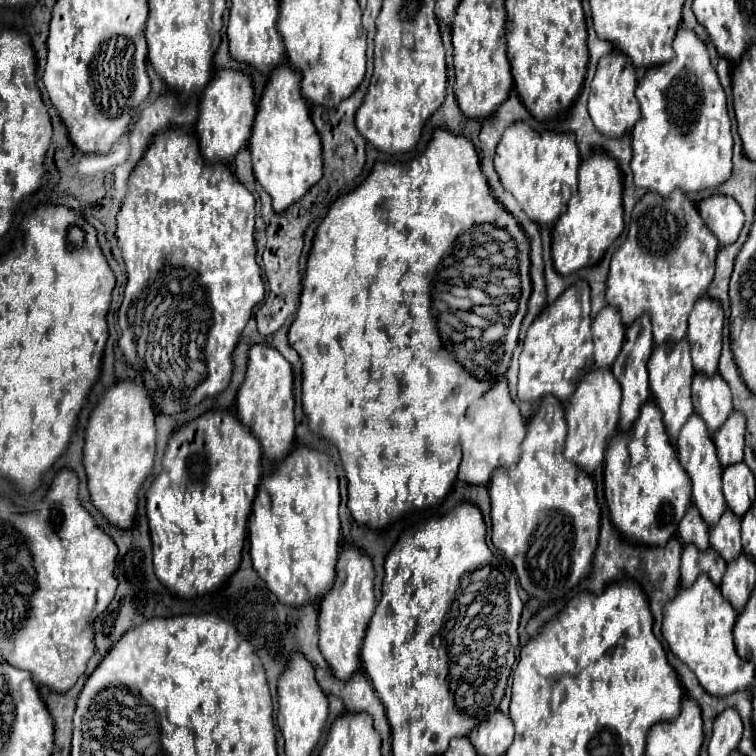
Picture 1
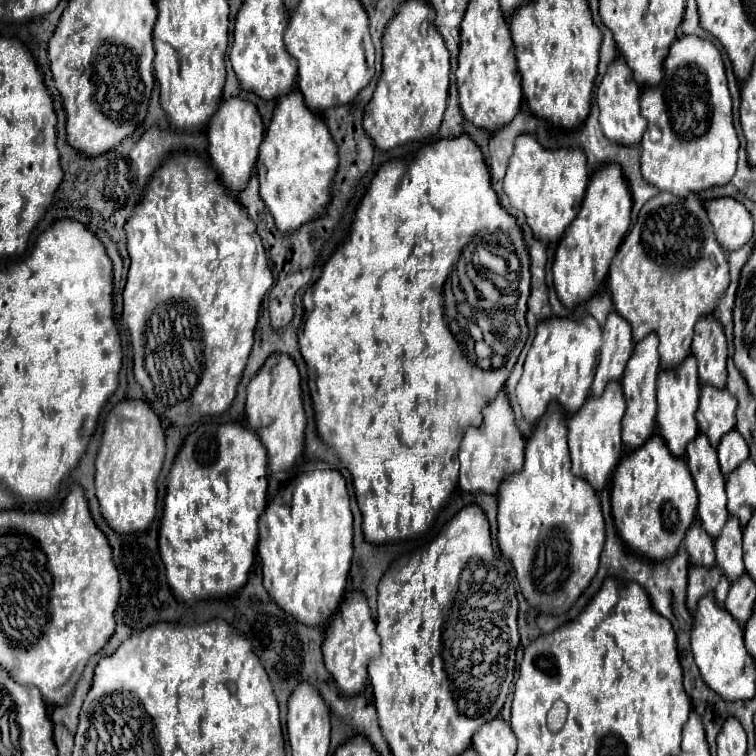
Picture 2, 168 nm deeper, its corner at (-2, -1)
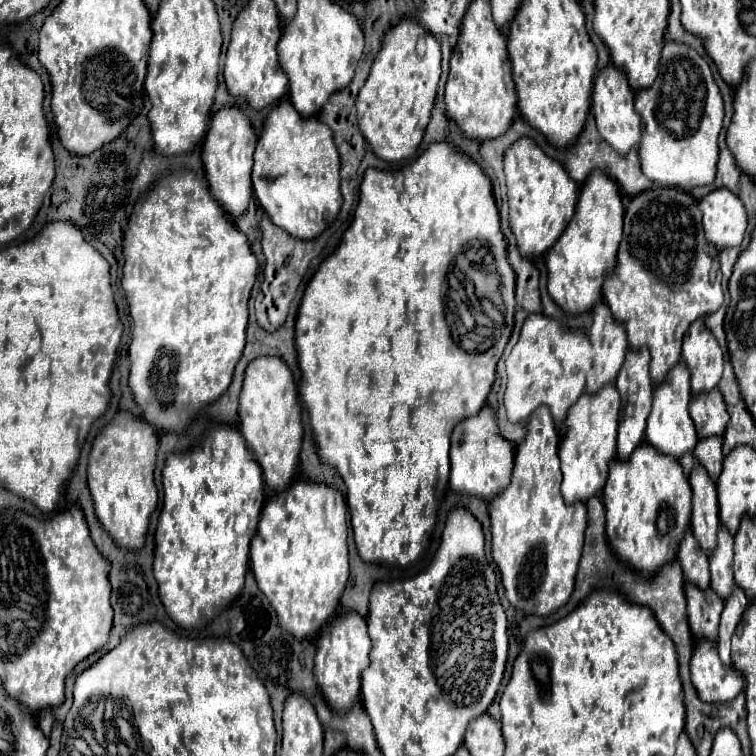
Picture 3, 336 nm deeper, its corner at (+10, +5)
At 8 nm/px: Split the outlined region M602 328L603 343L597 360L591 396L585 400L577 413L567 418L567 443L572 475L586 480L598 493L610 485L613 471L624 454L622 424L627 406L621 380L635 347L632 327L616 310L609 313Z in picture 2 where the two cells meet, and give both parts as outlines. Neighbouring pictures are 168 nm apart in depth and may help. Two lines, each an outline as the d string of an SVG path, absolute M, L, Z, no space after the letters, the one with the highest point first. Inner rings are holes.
M616 310L609 313L602 328L603 343L601 343L601 351L597 360L591 396L601 396L607 383L622 380L625 367L635 347L632 327Z
M613 380L601 396L589 396L579 411L567 418L572 475L586 480L598 493L610 485L613 471L624 454L622 424L626 409L621 380Z

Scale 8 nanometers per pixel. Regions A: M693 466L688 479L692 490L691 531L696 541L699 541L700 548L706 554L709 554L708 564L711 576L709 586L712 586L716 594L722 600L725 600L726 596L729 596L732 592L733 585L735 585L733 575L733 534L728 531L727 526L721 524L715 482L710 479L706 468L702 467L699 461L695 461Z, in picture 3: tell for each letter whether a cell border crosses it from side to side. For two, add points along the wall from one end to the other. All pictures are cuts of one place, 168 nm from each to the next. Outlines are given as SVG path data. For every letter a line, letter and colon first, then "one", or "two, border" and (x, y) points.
A: two, border (720, 523), (716, 530), (716, 541), (709, 553)

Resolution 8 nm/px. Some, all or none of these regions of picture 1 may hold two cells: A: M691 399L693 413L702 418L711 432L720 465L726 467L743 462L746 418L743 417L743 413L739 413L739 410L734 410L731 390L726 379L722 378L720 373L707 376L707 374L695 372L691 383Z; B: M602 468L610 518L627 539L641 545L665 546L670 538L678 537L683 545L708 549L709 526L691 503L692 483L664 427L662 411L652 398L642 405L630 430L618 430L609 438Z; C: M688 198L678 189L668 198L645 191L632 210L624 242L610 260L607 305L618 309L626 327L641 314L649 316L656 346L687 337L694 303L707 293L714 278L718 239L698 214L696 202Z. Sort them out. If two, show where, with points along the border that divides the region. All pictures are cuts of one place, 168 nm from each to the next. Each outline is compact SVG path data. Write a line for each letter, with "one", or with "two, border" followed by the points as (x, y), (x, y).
A: two, border (733, 409), (724, 420), (724, 423), (715, 432), (711, 433)
B: two, border (691, 503), (676, 526), (677, 536)
C: one

